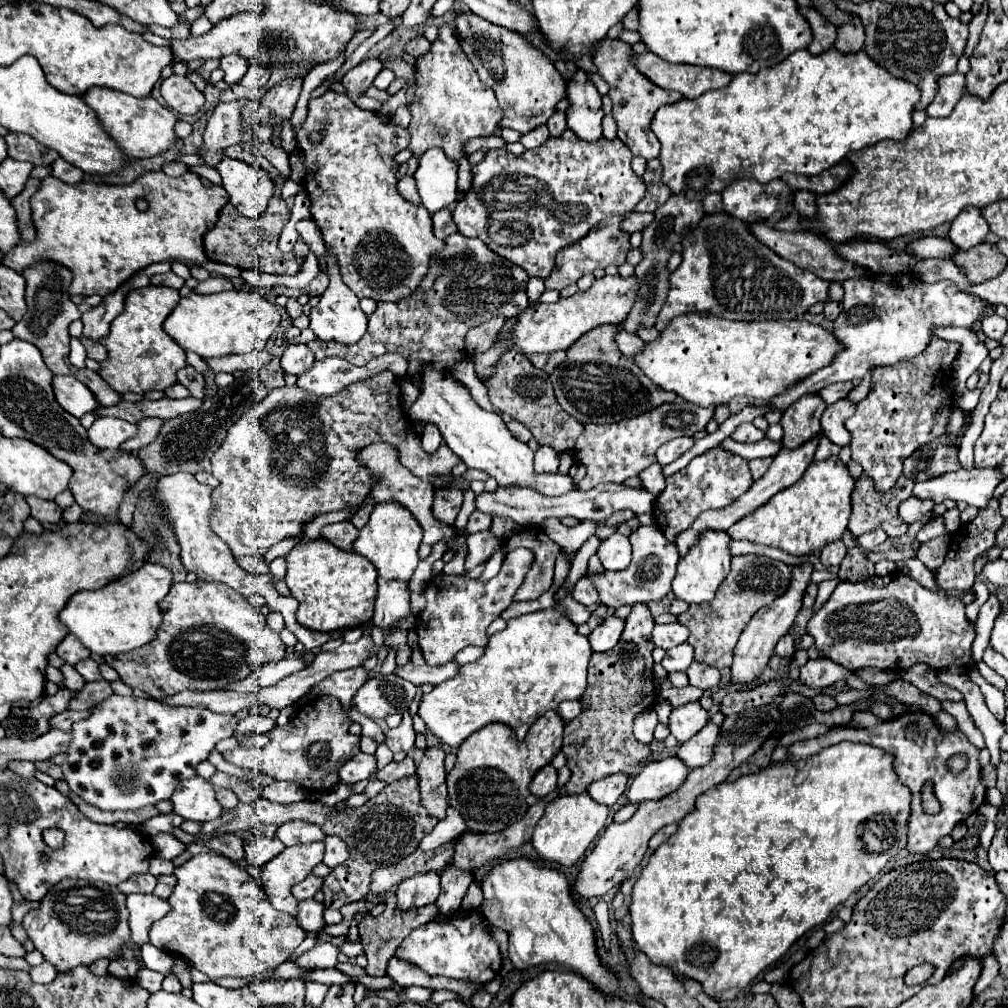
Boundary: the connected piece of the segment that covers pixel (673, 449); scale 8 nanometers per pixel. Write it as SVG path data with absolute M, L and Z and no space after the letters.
M688 436L674 438L674 440L666 442L662 448L658 448L658 454L656 454L658 464L666 466L666 464L674 462L674 460L676 460L676 458L680 458L686 450L690 450L690 448L694 446L694 442L696 442L696 440L694 440L694 438L688 438Z

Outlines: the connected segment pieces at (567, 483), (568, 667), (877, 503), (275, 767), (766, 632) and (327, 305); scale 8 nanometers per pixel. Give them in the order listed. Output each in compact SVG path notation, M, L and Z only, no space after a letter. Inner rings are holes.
M424 364L418 386L420 386L420 396L408 408L408 414L412 416L412 420L434 424L440 430L444 442L450 446L450 450L458 454L468 468L478 468L488 472L490 476L496 478L500 486L508 486L508 484L530 486L546 496L566 494L576 488L570 476L562 476L562 474L536 476L532 468L532 460L534 460L532 450L510 434L508 426L504 424L498 412L488 412L480 408L474 402L470 390L462 382L458 382L450 372L442 372L436 370L432 364Z
M554 608L508 620L502 632L490 636L482 658L464 664L456 678L424 694L418 716L424 720L428 732L454 748L470 734L494 722L512 728L522 742L530 726L544 712L558 710L560 702L578 700L584 694L590 656L588 638L580 636L576 624Z
M862 474L852 492L852 516L848 530L854 538L876 528L896 532L896 536L906 534L908 526L898 518L898 506L912 496L912 486L914 482L902 476L890 494L878 494L874 490L874 482Z
M320 696L298 710L298 716L286 724L268 732L270 744L260 750L234 748L224 752L224 758L240 768L262 770L274 780L294 782L308 792L326 794L338 784L338 770L342 764L360 752L360 736L348 732L352 720L342 710L342 704L334 696Z
M810 564L794 566L792 568L794 582L790 584L790 590L782 598L778 598L774 604L758 610L752 616L752 620L748 622L746 630L740 634L740 640L738 640L736 648L734 648L734 662L730 666L730 670L732 670L732 682L734 684L754 684L754 682L760 680L760 674L766 670L768 660L774 654L774 646L788 632L788 628L792 626L798 610L802 608L802 596L806 592L806 586L808 586L808 580L810 580L810 572L812 572Z
M326 246L324 250L326 254L326 264L328 264L328 276L330 276L330 286L328 290L322 294L320 298L320 304L316 308L312 308L312 314L310 314L310 328L314 330L314 334L324 340L324 342L340 342L340 344L352 344L352 342L358 342L364 332L366 332L366 314L362 312L360 304L358 304L358 296L342 282L342 276L340 276L340 270L338 270L338 262L332 254L332 250Z

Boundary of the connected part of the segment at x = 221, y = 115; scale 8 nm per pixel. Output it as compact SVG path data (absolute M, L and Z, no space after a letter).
M248 99L219 102L214 109L214 114L208 118L206 132L204 132L204 150L200 150L200 156L206 160L208 166L216 166L218 160L222 160L224 148L242 144L244 126L242 126L240 112L248 102Z

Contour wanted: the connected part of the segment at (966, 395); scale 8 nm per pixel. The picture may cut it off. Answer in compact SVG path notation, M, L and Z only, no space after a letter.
M982 389L965 390L956 396L956 405L963 411L973 411L979 403Z

